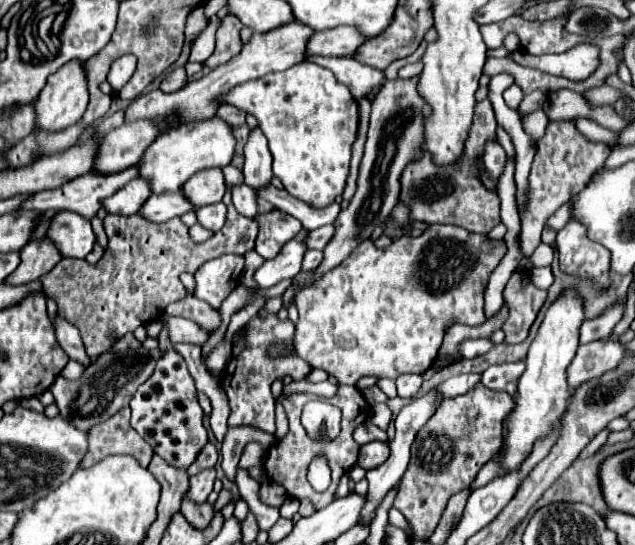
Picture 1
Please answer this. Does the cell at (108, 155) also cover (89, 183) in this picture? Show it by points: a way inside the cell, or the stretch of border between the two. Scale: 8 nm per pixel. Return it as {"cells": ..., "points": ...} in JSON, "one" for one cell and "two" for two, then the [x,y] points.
{"cells":"two","points":[[91,171],[102,175],[109,175],[118,174],[119,172],[126,170],[127,168],[136,167]]}

